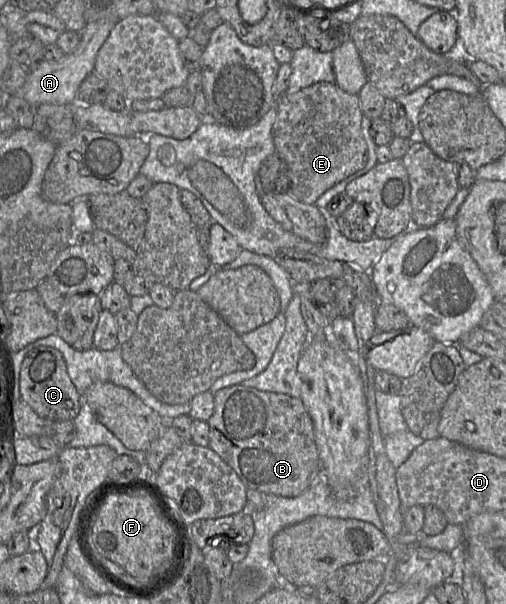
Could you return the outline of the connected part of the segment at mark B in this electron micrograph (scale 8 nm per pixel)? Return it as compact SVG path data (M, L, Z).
M242 384L224 387L214 394L214 412L208 419L209 445L242 481L247 490L292 498L305 492L320 473L313 422L301 398L261 391Z

